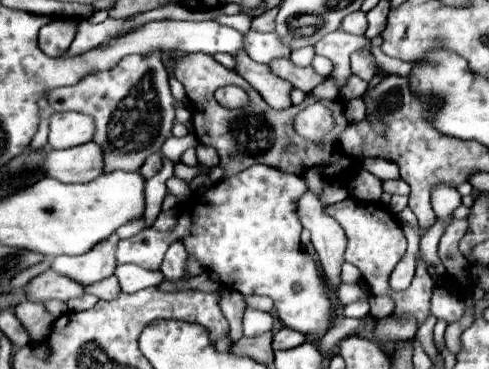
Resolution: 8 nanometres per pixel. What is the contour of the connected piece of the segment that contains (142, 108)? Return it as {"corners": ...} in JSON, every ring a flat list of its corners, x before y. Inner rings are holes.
{"corners":[[161,52,149,54,149,56,125,56,113,70,95,72,95,74,89,74,87,78,83,78,81,82,77,82,75,86,63,86,63,88,51,90,47,100,55,112,65,112,65,110,75,112,77,108,81,108,77,112,91,114,91,118,95,120,93,142,97,142,97,146,101,146,101,150,105,150,105,170,103,170,105,174,115,172,115,170,137,172,141,168,141,164,145,162,145,158,149,154,159,152,163,142,171,136,177,100,171,96,167,78,169,78,169,74,161,62]]}

